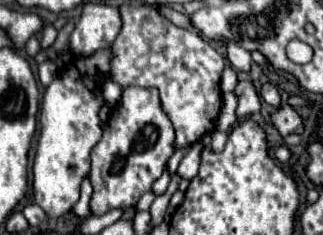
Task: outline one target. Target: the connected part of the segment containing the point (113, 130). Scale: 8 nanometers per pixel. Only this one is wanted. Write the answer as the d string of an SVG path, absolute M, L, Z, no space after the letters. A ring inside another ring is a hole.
M126 87L122 91L122 99L118 109L110 115L104 127L104 135L100 143L92 149L92 213L94 215L104 215L110 209L126 209L138 203L138 199L152 189L152 183L164 173L164 165L170 159L174 151L174 127L170 117L164 113L160 95L156 89L132 89Z

